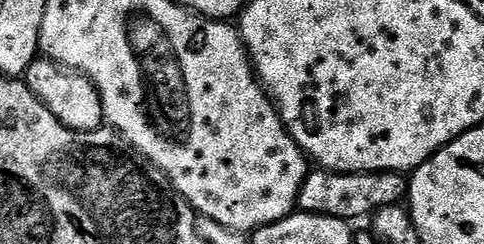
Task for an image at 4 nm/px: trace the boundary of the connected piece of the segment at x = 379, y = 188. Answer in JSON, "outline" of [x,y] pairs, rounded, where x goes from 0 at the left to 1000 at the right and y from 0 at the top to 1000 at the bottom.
{"outline":[[[651,693],[636,713],[622,758],[622,791],[614,836],[616,861],[630,873],[655,873],[671,889],[696,889],[719,906],[773,885],[789,848],[814,832],[831,836],[845,799],[845,734],[822,701],[781,701],[762,709],[696,709]]]}

